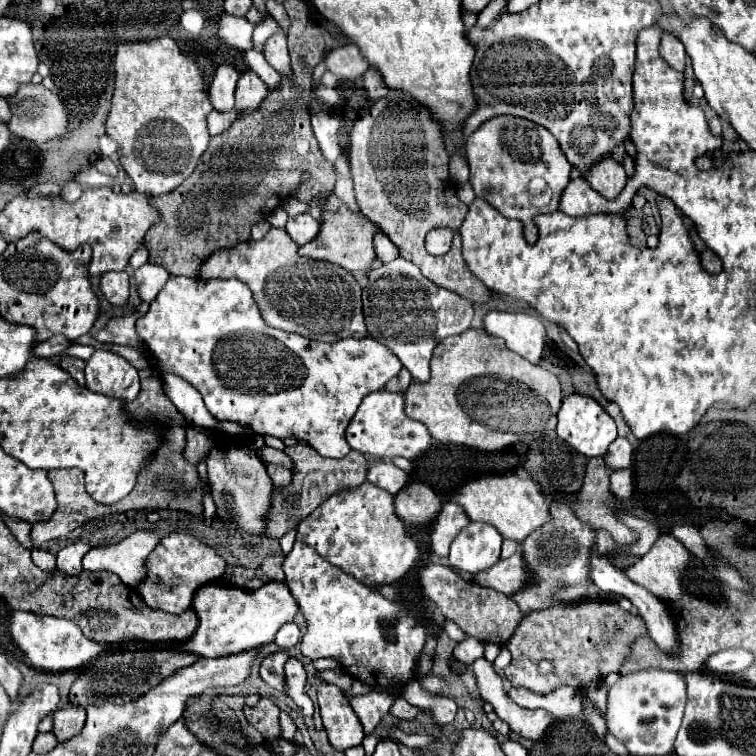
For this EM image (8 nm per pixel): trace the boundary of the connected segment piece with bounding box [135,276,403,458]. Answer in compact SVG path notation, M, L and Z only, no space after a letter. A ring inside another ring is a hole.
M171 276L169 282L163 286L163 290L157 294L157 298L151 302L149 312L137 320L135 328L137 328L137 334L139 334L139 338L143 342L143 346L147 350L153 350L153 356L157 358L157 370L161 374L173 372L173 374L181 376L183 380L187 380L193 388L197 388L201 392L203 400L205 400L207 410L219 422L235 422L235 424L251 430L250 435L231 437L224 436L217 431L218 436L221 439L223 438L225 446L235 446L235 444L240 444L240 442L241 444L245 444L243 442L251 436L261 436L261 438L273 436L273 438L279 438L279 440L297 438L301 442L321 444L321 450L325 450L327 458L341 458L341 456L345 456L351 450L349 444L347 444L347 440L345 440L345 428L351 422L351 418L355 416L361 400L367 394L381 390L393 376L399 374L399 370L403 366L399 362L399 358L387 350L387 346L383 346L383 344L379 344L379 342L375 342L371 338L365 338L365 340L339 340L335 344L325 344L325 342L307 340L307 338L299 336L299 334L293 334L293 332L283 332L283 330L271 328L269 324L265 324L265 320L263 320L263 316L261 316L261 312L257 308L257 302L255 302L249 286L243 284L243 282L239 282L239 280L235 280L235 278L229 278L229 280L219 280L219 278L215 278L215 280L201 280L201 278L187 278L187 276Z

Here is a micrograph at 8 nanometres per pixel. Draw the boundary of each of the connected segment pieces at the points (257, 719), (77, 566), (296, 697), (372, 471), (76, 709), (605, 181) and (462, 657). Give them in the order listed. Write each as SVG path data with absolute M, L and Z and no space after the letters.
M261 698L259 704L255 706L245 706L245 716L247 716L247 722L251 726L255 726L263 738L267 742L273 742L273 740L279 740L281 738L281 726L279 726L279 708L269 700L269 698Z
M67 546L57 552L57 570L65 576L77 576L81 568L81 546Z
M291 658L287 660L287 692L286 694L293 699L304 715L312 717L314 705L310 697L304 690L307 681L307 673L301 660Z
M375 462L367 472L367 480L393 496L397 496L409 484L409 476L393 462Z
M69 704L65 708L59 708L55 714L53 714L53 732L57 736L59 742L75 736L81 732L83 724L85 724L85 708L81 706L75 706L75 704Z
M607 156L599 164L595 164L595 168L591 168L591 172L587 174L587 182L603 198L613 200L625 188L627 176L625 176L623 166L613 156Z
M468 636L464 640L464 646L456 646L455 657L466 665L471 665L477 658L484 655L484 643L476 638Z

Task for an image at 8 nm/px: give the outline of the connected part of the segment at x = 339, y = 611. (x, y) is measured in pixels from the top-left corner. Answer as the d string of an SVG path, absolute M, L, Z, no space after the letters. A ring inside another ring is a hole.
M289 530L279 542L281 550L285 554L289 552L283 562L285 582L307 620L307 634L301 640L303 656L335 658L349 676L373 690L403 688L415 680L419 656L423 654L427 640L425 626L417 620L417 610L383 600L383 596L375 594L369 586L359 584L355 578L321 558L311 546L295 542L295 534L297 530ZM385 622L389 628L383 626ZM387 632L391 632L391 636L387 636ZM381 674L387 678L377 678Z

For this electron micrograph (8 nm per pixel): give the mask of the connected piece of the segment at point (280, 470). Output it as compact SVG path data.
M265 464L265 470L267 470L275 490L283 490L285 486L291 484L291 472L285 470L283 466L279 466L279 464Z

